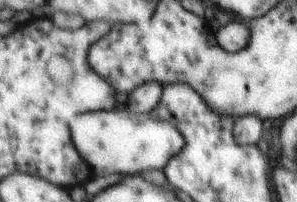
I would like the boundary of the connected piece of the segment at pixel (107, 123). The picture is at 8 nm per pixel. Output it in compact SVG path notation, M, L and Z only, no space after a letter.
M115 108L111 112L87 112L79 114L69 122L77 152L85 162L93 166L95 176L111 176L111 174L141 174L145 170L161 170L169 164L173 156L183 152L183 134L181 128L173 128L167 122L157 122L153 116L127 116L125 110Z

